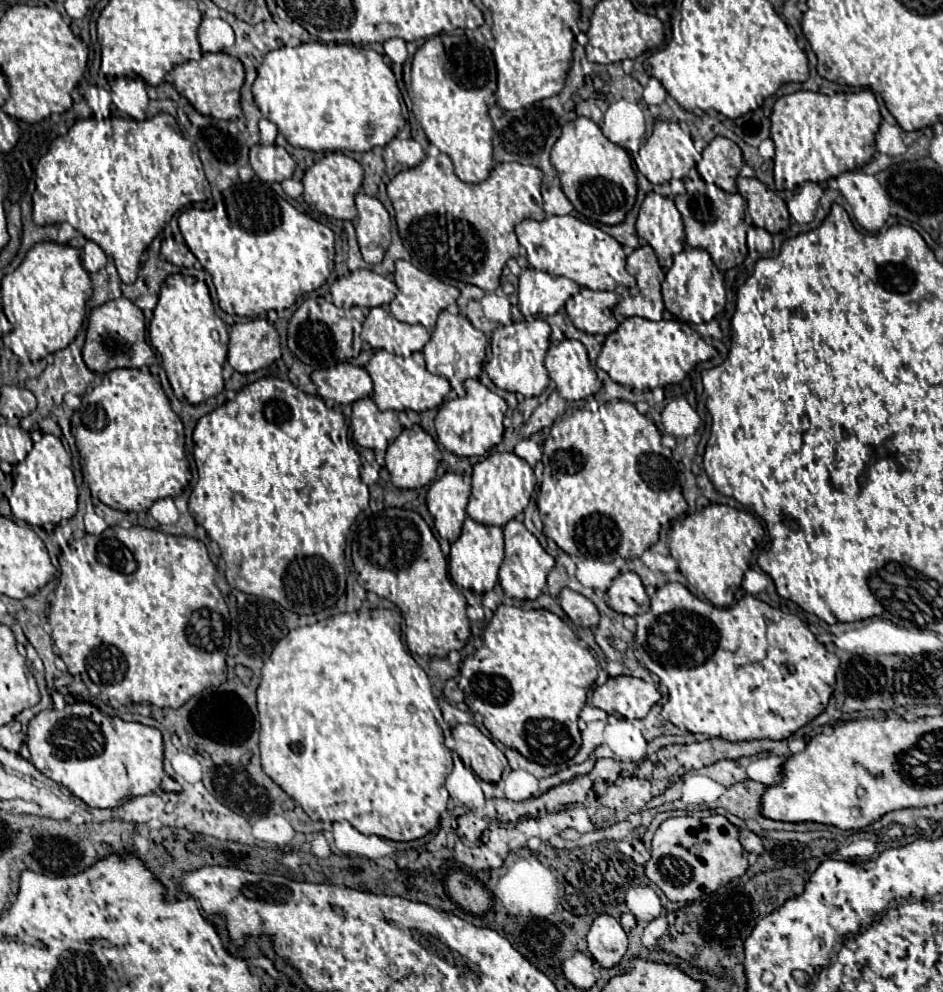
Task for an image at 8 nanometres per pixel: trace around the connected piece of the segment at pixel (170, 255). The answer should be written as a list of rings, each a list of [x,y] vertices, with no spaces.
[[[172,237],[162,241],[162,255],[166,257],[168,263],[178,265],[178,267],[192,267],[196,257],[190,253],[190,249],[182,243],[176,243]]]

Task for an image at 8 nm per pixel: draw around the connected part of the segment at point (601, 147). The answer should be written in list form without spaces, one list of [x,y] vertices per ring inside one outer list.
[[[578,117],[562,127],[560,139],[552,147],[552,165],[558,171],[564,195],[570,199],[574,209],[594,223],[618,225],[636,203],[636,173],[632,161],[622,147],[608,141],[600,127],[588,119]]]

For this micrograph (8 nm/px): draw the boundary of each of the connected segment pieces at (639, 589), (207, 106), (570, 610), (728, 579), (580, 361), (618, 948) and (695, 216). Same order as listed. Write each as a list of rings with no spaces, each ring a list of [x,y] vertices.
[[[632,571],[628,573],[620,573],[610,589],[606,591],[608,593],[608,605],[618,611],[618,613],[624,613],[624,615],[642,615],[648,611],[650,607],[650,599],[644,591],[644,585],[640,581],[640,577]]]
[[[204,53],[202,59],[196,61],[188,61],[182,65],[176,65],[170,75],[168,75],[170,83],[176,87],[176,91],[186,97],[190,101],[190,105],[202,113],[202,115],[210,115],[214,119],[224,119],[224,121],[232,121],[240,117],[240,89],[244,83],[244,67],[242,63],[228,55],[228,53]]]
[[[562,589],[560,607],[570,617],[570,621],[578,627],[596,627],[600,621],[596,605],[588,597],[584,597],[572,589]]]
[[[708,505],[702,511],[678,519],[668,531],[670,555],[678,561],[680,573],[694,585],[706,601],[716,607],[728,607],[742,585],[754,539],[762,539],[764,529],[758,519],[746,511],[728,505]]]
[[[564,339],[552,345],[546,355],[546,369],[556,383],[556,391],[568,401],[578,401],[600,391],[598,375],[580,341]]]
[[[598,915],[588,931],[588,949],[596,963],[612,969],[626,955],[628,937],[614,917]]]
[[[686,179],[686,195],[678,195],[676,207],[682,213],[684,221],[684,233],[686,233],[686,245],[706,249],[712,255],[712,261],[718,269],[730,269],[742,265],[744,257],[748,255],[746,245],[746,225],[744,225],[744,213],[746,213],[746,201],[740,193],[726,193],[720,191],[716,185],[706,185],[704,181]]]

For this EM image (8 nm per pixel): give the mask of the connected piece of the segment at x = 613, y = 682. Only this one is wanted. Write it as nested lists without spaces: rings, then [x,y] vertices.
[[[620,675],[596,687],[592,703],[606,713],[620,713],[626,719],[642,719],[660,701],[660,693],[644,679]]]

